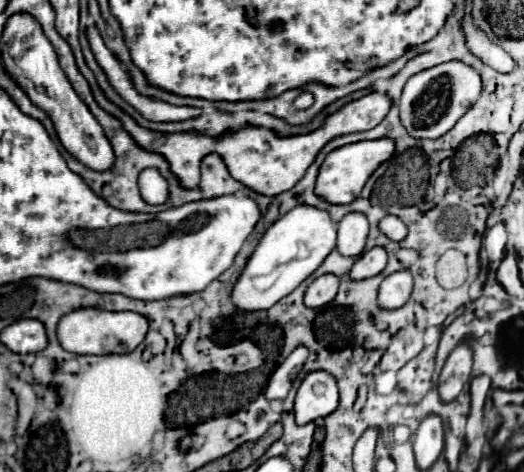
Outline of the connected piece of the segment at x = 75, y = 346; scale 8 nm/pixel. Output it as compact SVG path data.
M82 309L72 311L58 323L58 341L70 353L80 355L104 355L104 353L132 353L148 333L148 319L132 311L98 311Z

